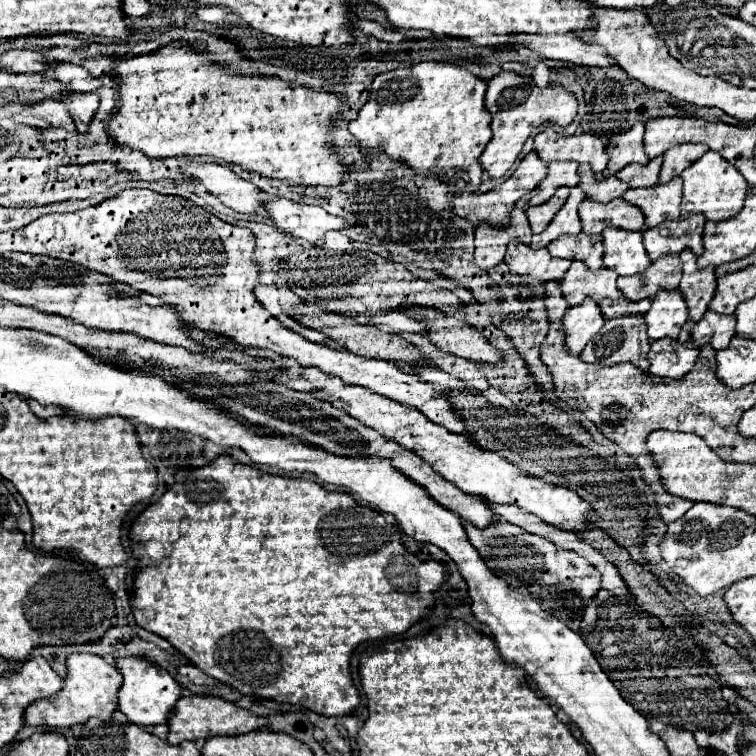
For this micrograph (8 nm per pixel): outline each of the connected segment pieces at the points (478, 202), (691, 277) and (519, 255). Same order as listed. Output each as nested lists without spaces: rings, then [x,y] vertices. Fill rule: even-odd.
[[[530,152],[516,168],[516,172],[500,184],[498,190],[492,190],[492,192],[486,192],[486,194],[458,194],[454,200],[452,200],[452,210],[456,216],[464,218],[464,220],[470,220],[472,224],[482,224],[482,222],[488,222],[490,226],[494,228],[504,228],[508,226],[510,222],[510,212],[516,204],[516,200],[520,196],[524,196],[526,192],[534,190],[546,176],[546,164],[540,164],[540,160],[536,160],[536,154]]]
[[[682,252],[682,280],[680,280],[680,292],[688,304],[688,318],[692,322],[700,322],[704,312],[708,310],[708,302],[712,300],[716,292],[716,276],[714,268],[696,268],[696,256],[692,252]]]
[[[520,244],[514,248],[512,258],[504,258],[504,264],[508,264],[512,274],[524,274],[530,276],[534,282],[560,282],[570,268],[570,260],[552,260],[548,256],[548,250],[542,248],[540,252],[532,252],[532,248]]]

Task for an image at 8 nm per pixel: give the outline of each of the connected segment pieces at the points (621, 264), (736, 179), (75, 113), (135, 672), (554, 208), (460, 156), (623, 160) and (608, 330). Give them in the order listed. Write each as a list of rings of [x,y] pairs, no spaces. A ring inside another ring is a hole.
[[[604,230],[604,268],[612,268],[618,276],[634,276],[650,266],[648,254],[644,252],[642,232],[616,232]]]
[[[706,152],[692,168],[686,168],[682,174],[682,206],[680,206],[680,218],[686,220],[692,214],[702,214],[704,220],[712,222],[724,222],[734,218],[740,212],[740,206],[746,198],[746,180],[740,176],[740,172],[726,164],[726,160],[716,152]]]
[[[72,92],[72,100],[62,100],[66,108],[72,112],[72,118],[76,120],[76,128],[80,134],[88,132],[88,124],[92,122],[98,106],[100,106],[100,96],[96,92],[90,94],[80,94]]]
[[[126,656],[126,658],[118,658],[114,666],[124,678],[122,688],[118,692],[118,710],[128,718],[128,722],[140,726],[166,724],[170,710],[180,698],[180,684],[164,668],[148,662],[146,658]]]
[[[558,188],[556,196],[552,196],[552,200],[548,204],[540,204],[540,208],[528,208],[526,216],[528,216],[528,222],[530,222],[530,230],[534,234],[544,232],[544,228],[552,222],[556,212],[564,206],[568,194],[570,194],[570,188]]]
[[[420,62],[406,70],[392,70],[378,74],[368,102],[360,108],[358,118],[348,124],[348,130],[358,138],[362,148],[378,148],[386,152],[390,160],[402,162],[408,168],[412,168],[416,174],[446,170],[446,168],[460,168],[468,172],[470,184],[478,188],[482,182],[484,170],[478,164],[478,158],[482,156],[486,144],[492,138],[490,122],[492,116],[484,108],[484,92],[486,82],[472,76],[468,70],[454,66],[454,64],[442,64],[442,62]]]
[[[636,122],[628,132],[616,134],[608,140],[606,152],[608,152],[608,166],[606,166],[606,174],[616,174],[618,170],[622,170],[628,164],[648,164],[648,156],[644,152],[644,124]]]
[[[624,316],[616,320],[606,320],[602,330],[586,344],[584,352],[580,354],[580,360],[588,364],[602,364],[602,366],[616,366],[620,362],[630,362],[640,372],[644,372],[648,370],[648,358],[646,358],[648,348],[650,348],[650,340],[644,332],[644,316]]]

